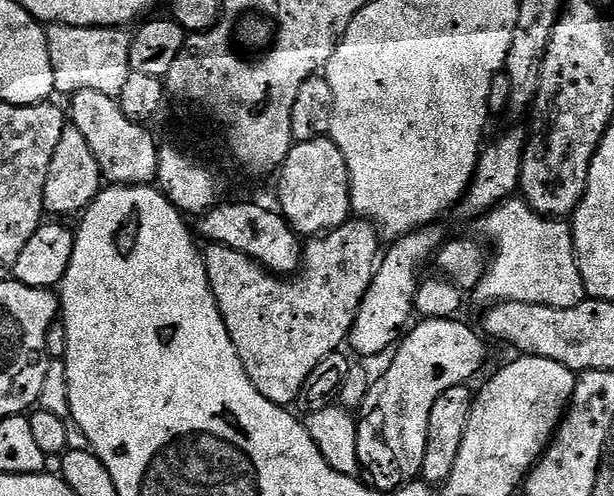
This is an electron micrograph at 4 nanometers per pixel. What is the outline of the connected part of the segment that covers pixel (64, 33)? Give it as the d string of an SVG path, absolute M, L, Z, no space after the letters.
M53 24L47 29L50 66L54 70L56 92L71 94L82 90L98 90L119 98L128 77L131 35L122 28L75 28Z

